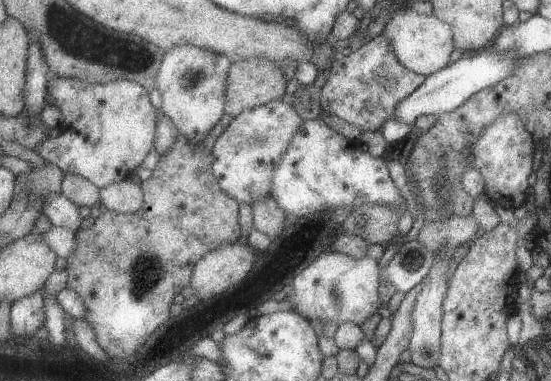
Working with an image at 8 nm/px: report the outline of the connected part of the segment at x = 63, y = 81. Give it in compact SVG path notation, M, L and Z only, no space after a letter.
M51 76L46 92L62 114L59 124L61 132L58 137L51 137L49 148L39 148L36 153L47 163L57 166L64 175L82 176L100 189L108 184L124 181L131 171L141 166L147 153L153 150L157 119L155 109L149 103L149 90L140 84L125 79L91 84L77 79Z

